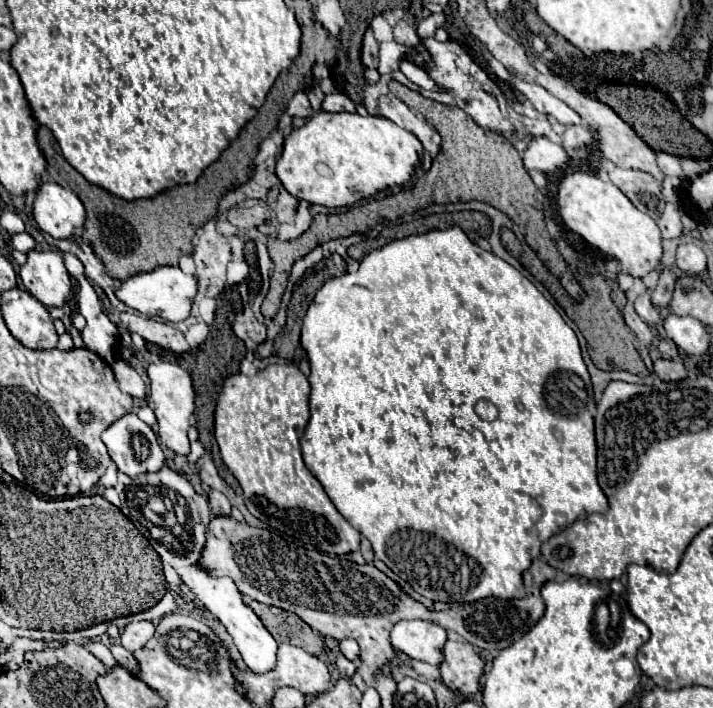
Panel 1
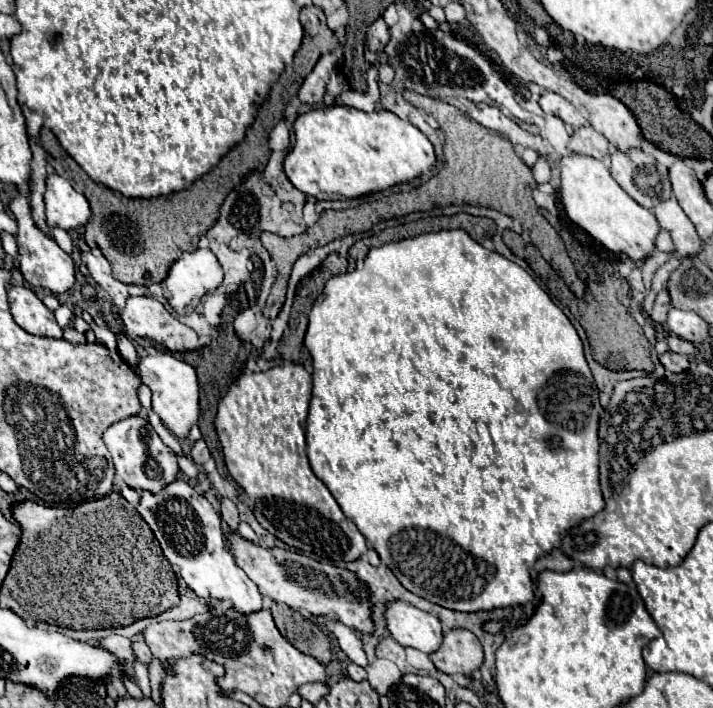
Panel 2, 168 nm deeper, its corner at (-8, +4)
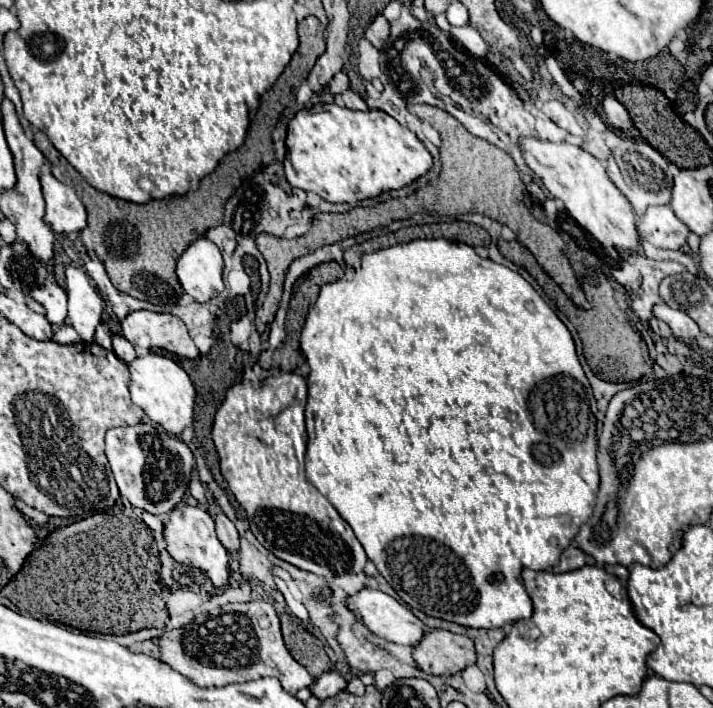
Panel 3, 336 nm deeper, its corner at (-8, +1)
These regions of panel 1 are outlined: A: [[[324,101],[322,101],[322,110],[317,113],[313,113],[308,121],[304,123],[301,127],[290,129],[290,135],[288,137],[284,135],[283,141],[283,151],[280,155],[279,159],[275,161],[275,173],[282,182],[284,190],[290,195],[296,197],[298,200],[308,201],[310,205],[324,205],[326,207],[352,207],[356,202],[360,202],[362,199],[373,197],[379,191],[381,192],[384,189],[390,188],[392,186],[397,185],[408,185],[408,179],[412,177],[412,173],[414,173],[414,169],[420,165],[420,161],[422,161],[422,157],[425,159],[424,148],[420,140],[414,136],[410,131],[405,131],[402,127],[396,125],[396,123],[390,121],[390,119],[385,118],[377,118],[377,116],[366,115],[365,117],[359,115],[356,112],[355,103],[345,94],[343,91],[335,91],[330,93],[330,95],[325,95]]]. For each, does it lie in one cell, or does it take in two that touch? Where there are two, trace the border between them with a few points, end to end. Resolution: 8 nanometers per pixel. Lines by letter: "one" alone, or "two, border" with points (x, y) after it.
A: two, border (322, 110), (329, 112), (355, 112)

